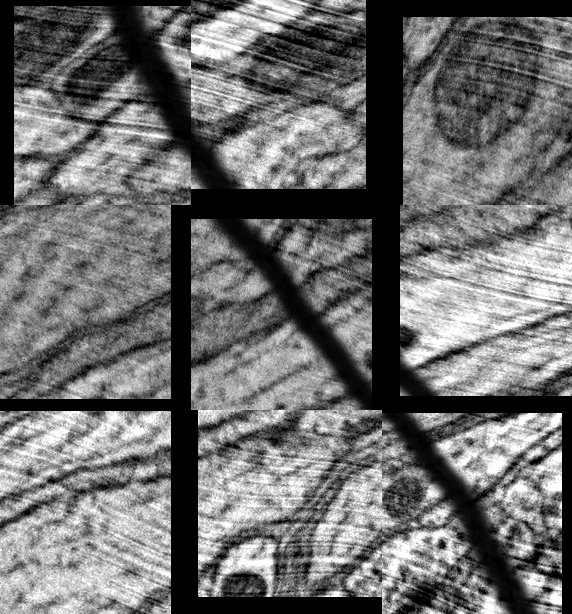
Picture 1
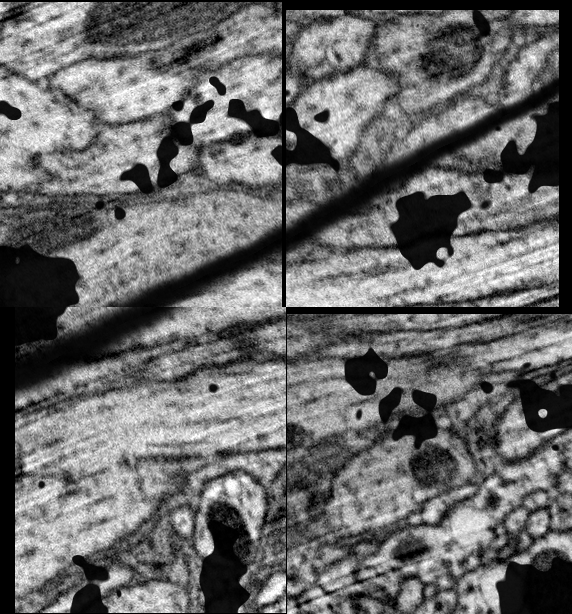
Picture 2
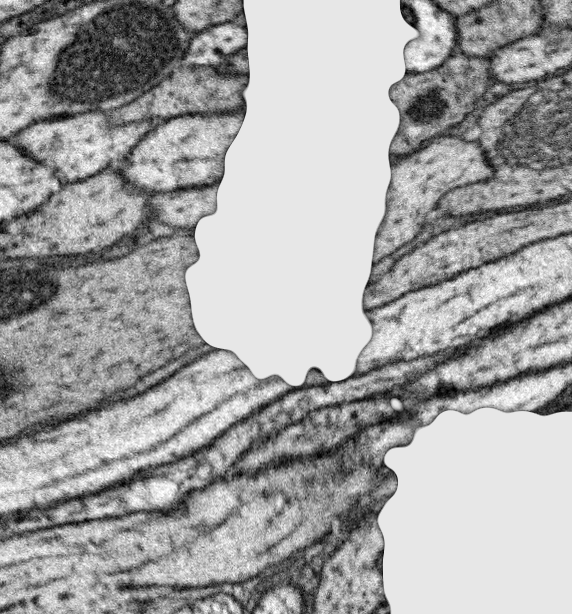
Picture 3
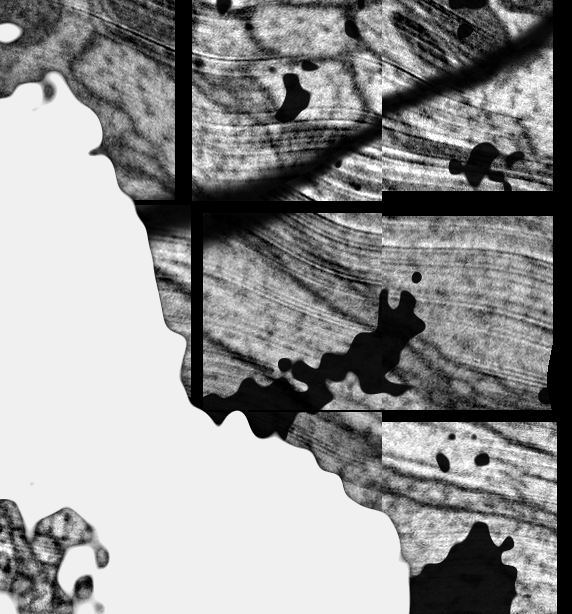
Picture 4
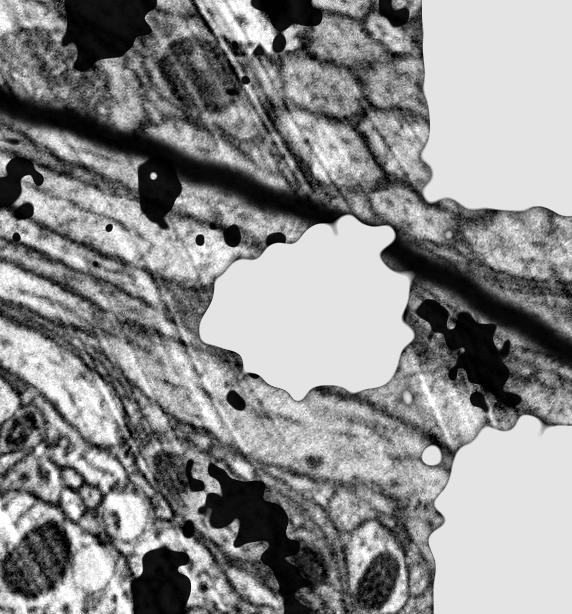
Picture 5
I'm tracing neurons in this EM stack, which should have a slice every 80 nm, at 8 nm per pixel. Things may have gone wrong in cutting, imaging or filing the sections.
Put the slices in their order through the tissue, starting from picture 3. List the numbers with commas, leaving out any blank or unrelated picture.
3, 2, 5, 4, 1

